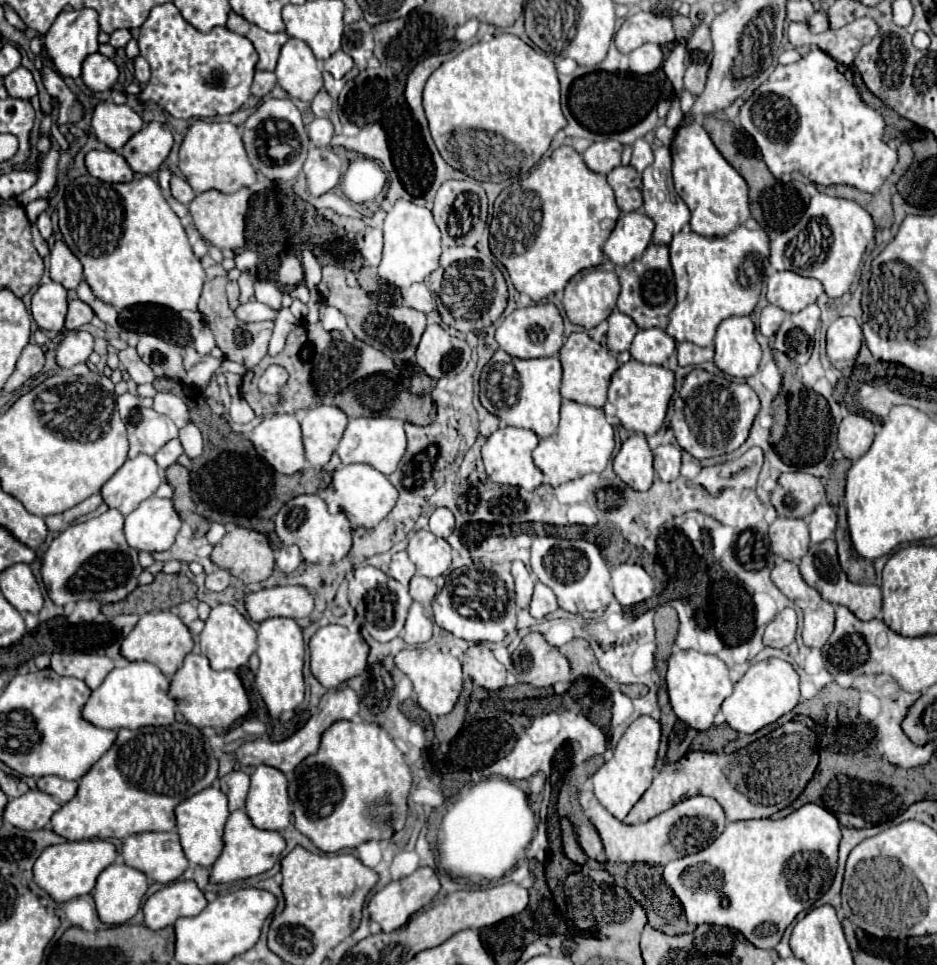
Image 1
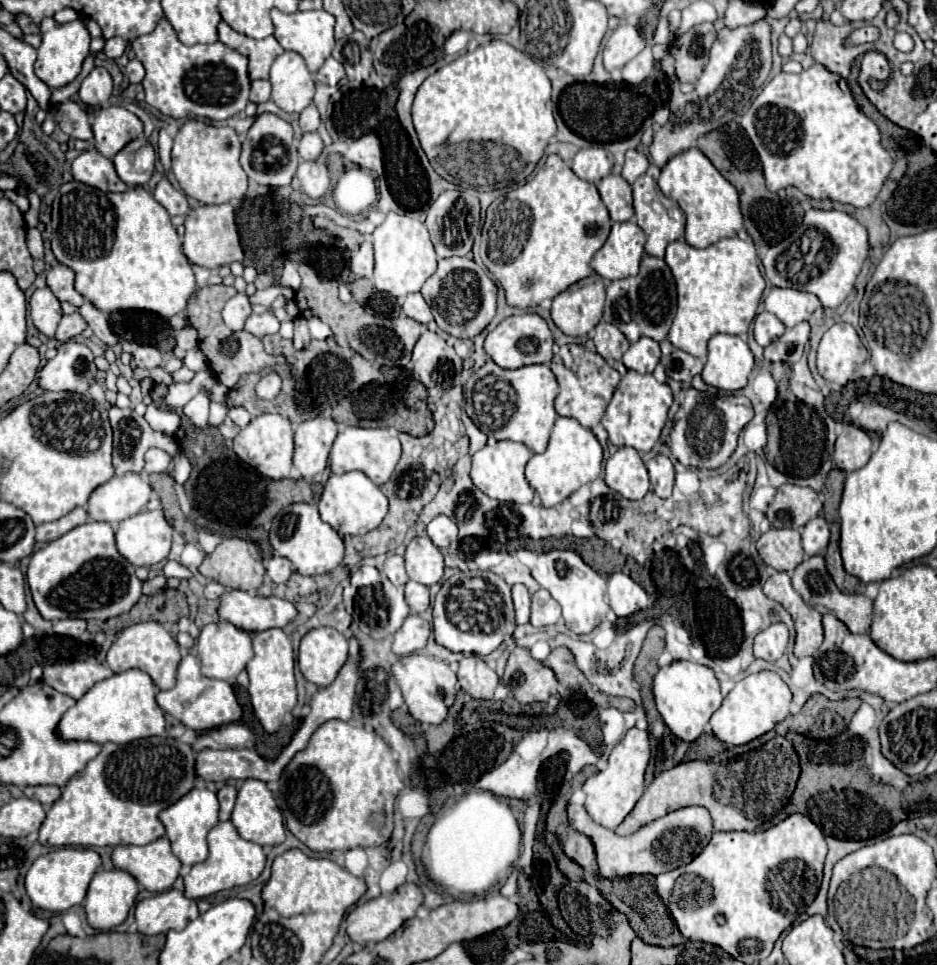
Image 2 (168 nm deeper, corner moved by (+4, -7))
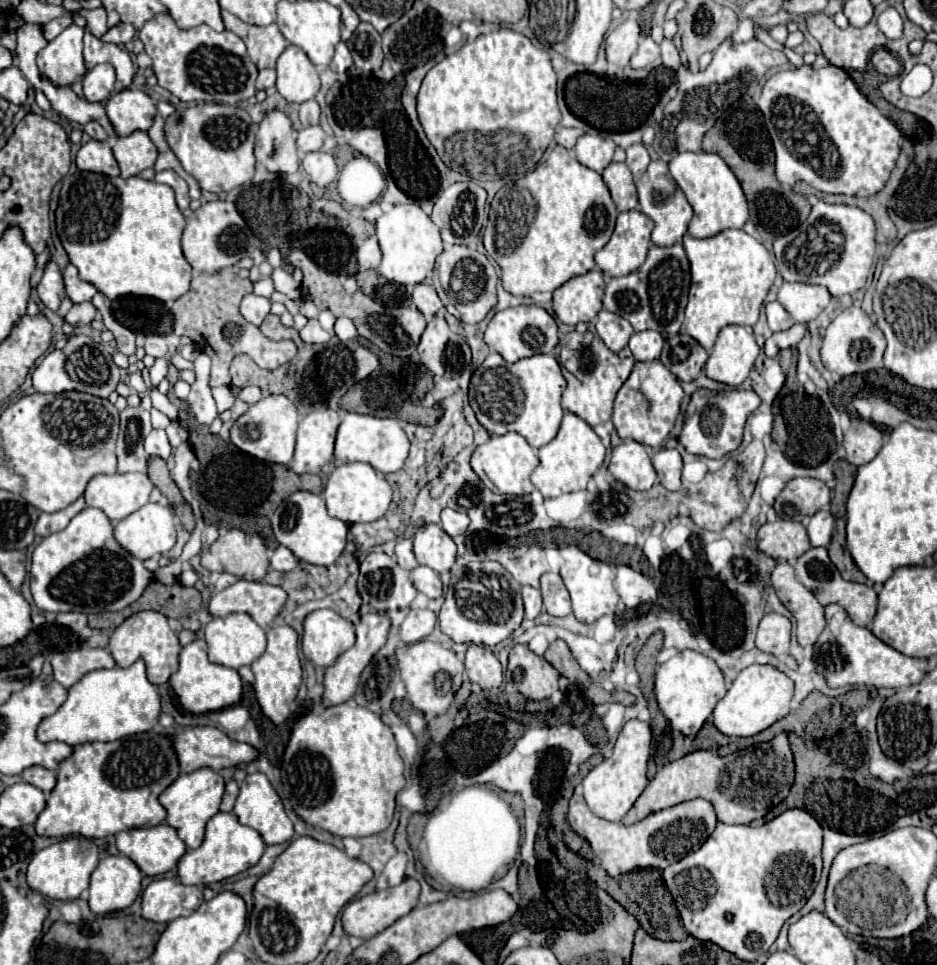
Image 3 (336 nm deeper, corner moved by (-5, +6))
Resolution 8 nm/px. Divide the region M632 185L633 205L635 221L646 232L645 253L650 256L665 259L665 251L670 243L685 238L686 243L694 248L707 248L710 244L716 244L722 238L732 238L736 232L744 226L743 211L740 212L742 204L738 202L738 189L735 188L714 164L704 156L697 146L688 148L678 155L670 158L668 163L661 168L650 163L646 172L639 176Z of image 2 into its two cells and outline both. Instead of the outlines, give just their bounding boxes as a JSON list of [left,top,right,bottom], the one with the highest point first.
[[658,146,744,248],[631,162,686,259]]

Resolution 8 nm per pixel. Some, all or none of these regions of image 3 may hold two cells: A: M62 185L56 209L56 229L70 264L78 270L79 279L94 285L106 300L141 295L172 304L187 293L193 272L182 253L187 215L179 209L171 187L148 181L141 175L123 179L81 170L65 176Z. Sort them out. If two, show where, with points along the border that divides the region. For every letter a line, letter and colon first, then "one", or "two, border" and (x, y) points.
A: one

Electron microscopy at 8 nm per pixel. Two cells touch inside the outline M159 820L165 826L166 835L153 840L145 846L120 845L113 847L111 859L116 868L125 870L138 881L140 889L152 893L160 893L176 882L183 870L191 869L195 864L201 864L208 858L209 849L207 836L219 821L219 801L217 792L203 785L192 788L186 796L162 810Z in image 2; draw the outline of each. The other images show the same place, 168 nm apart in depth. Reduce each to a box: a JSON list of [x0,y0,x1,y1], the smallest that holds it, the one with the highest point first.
[[159,785,219,870],[111,836,183,893]]

